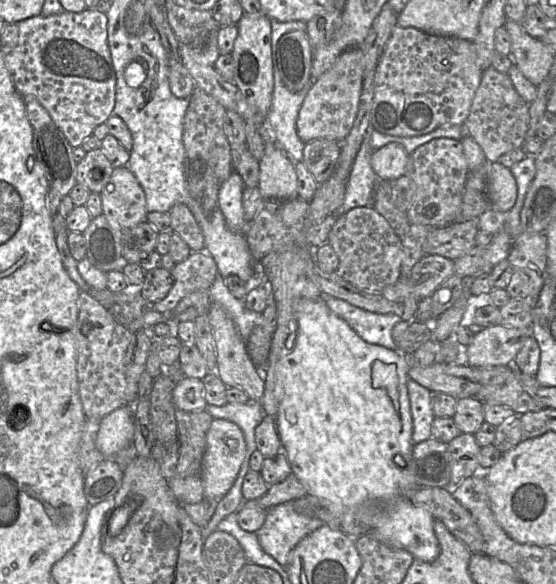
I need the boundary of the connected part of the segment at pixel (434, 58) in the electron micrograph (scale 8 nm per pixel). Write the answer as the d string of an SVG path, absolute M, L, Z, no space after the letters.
M397 24L375 70L371 127L386 135L415 137L443 126L463 125L482 75L483 71L477 65L476 49L472 41L435 36L414 27L403 28Z

